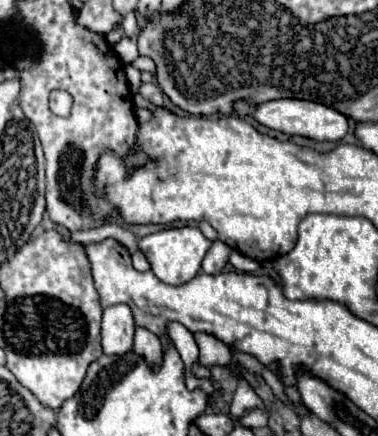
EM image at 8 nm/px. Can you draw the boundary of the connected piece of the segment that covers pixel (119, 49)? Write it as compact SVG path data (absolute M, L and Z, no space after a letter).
M123 38L119 44L113 46L113 50L117 52L117 56L119 56L119 60L123 64L129 64L129 62L133 62L139 56L137 54L137 42L133 38Z

